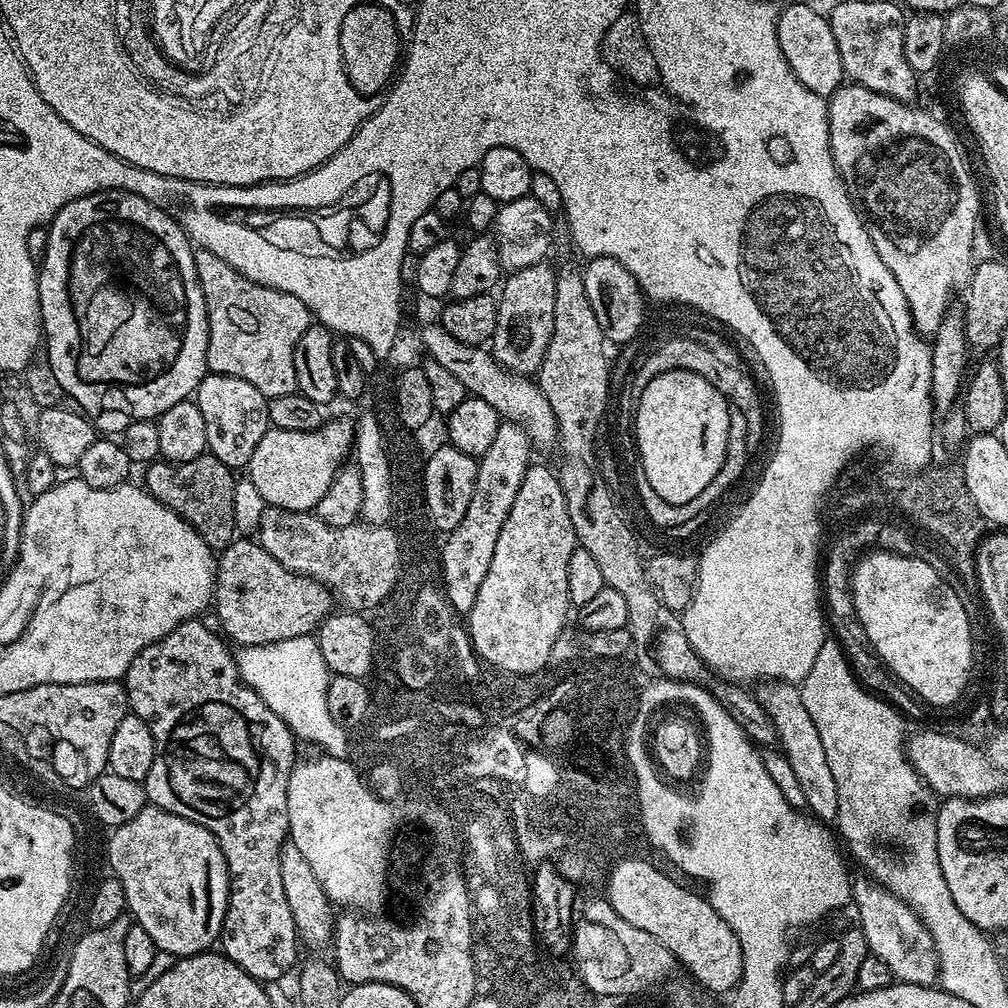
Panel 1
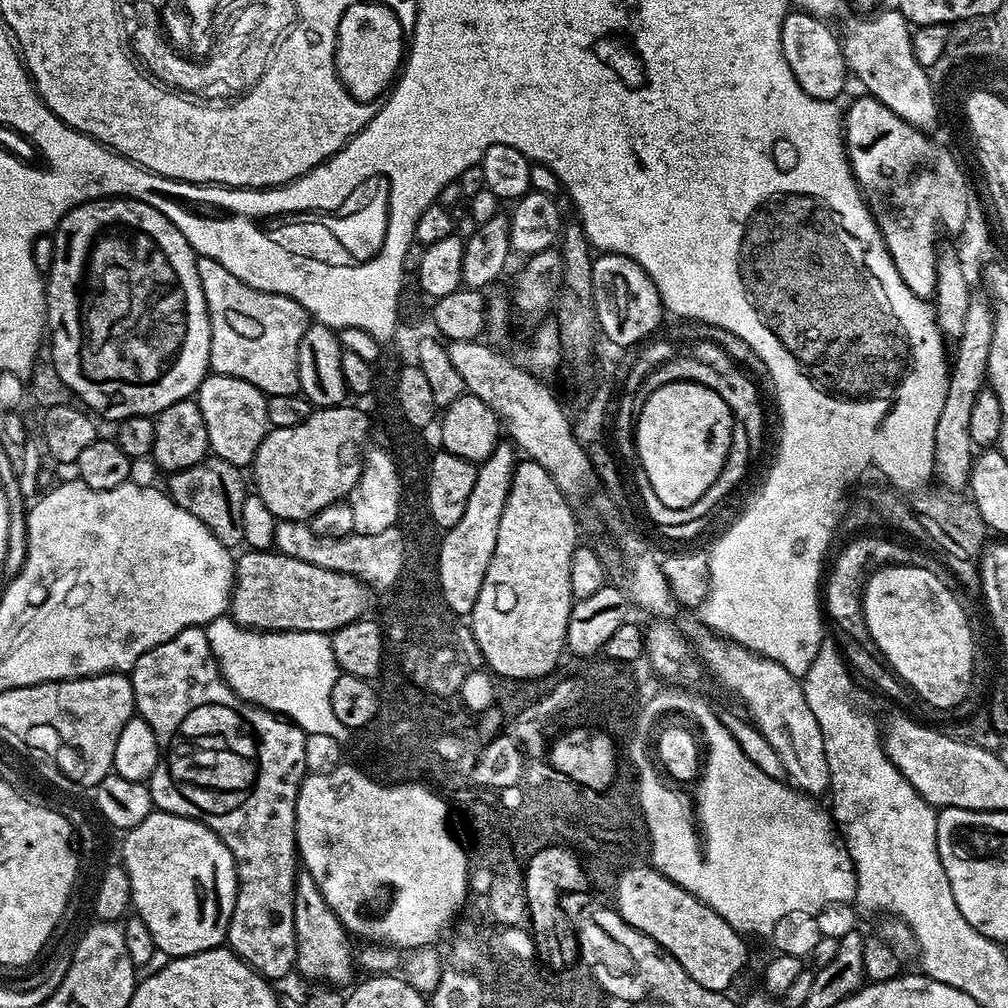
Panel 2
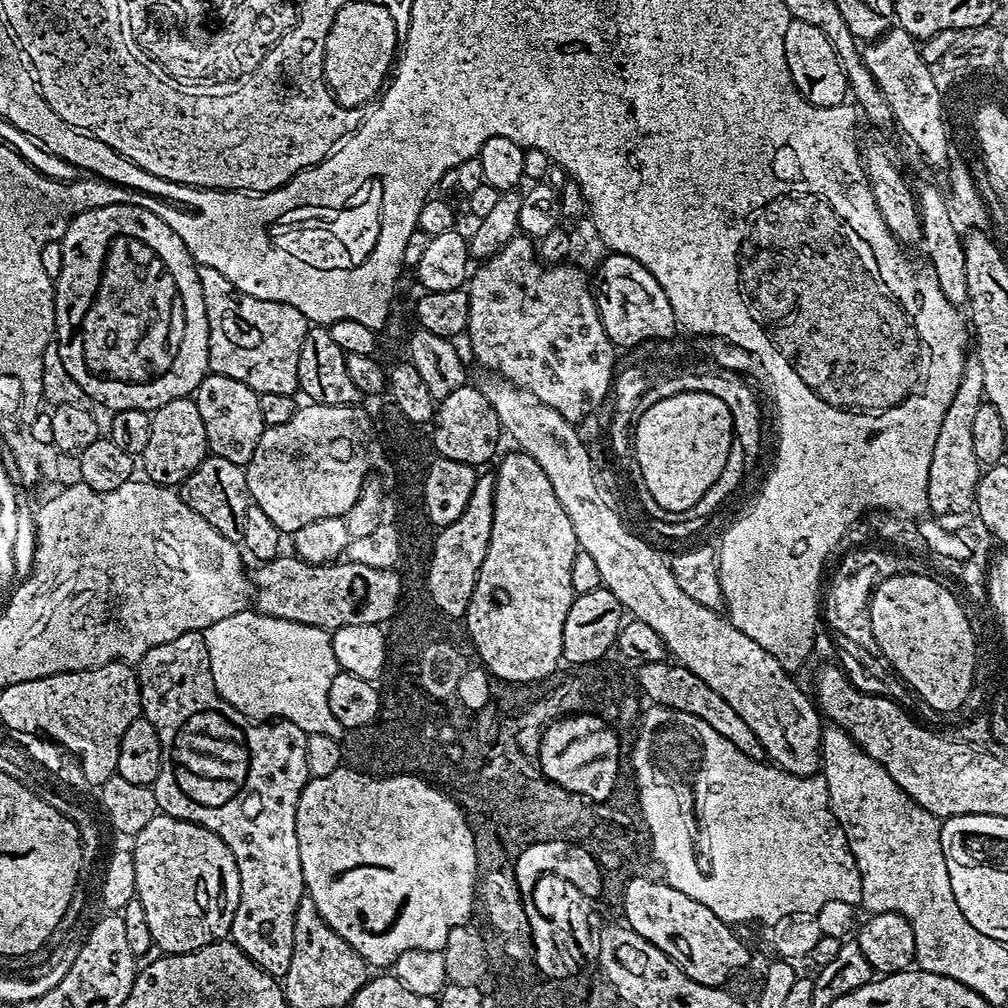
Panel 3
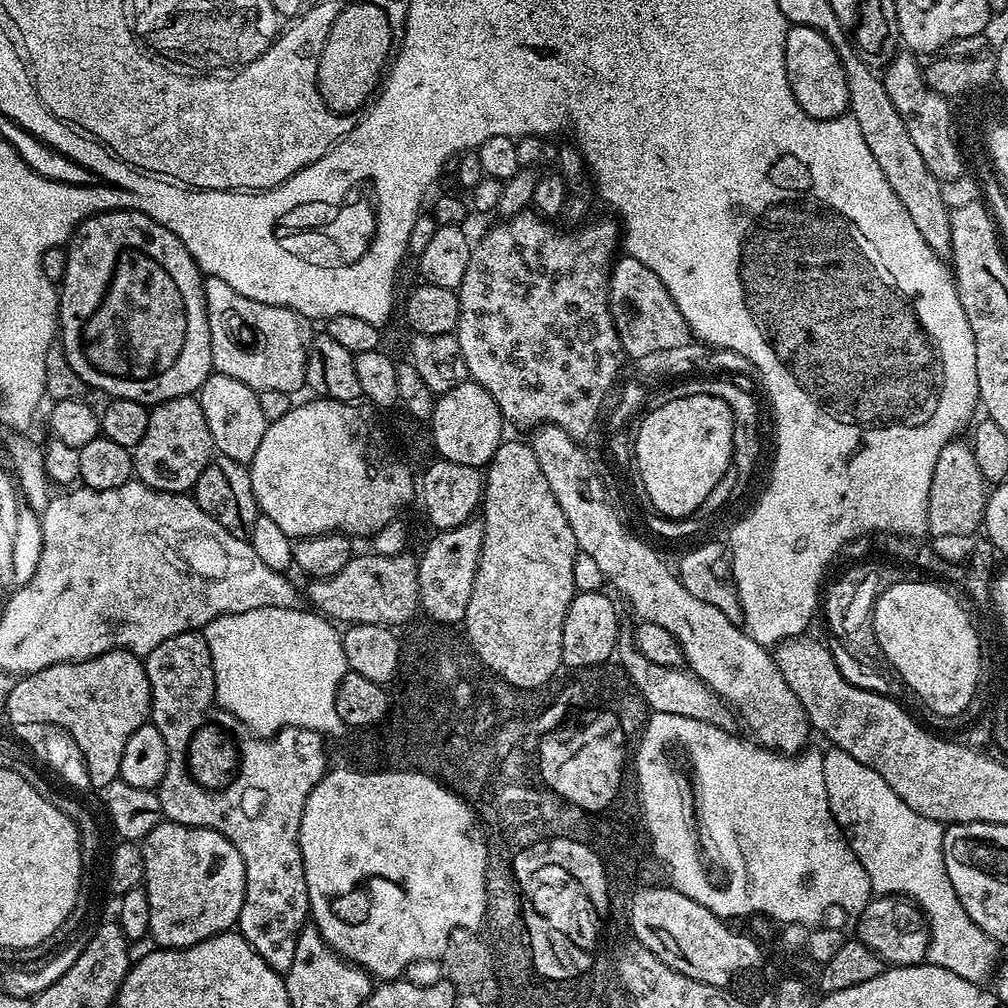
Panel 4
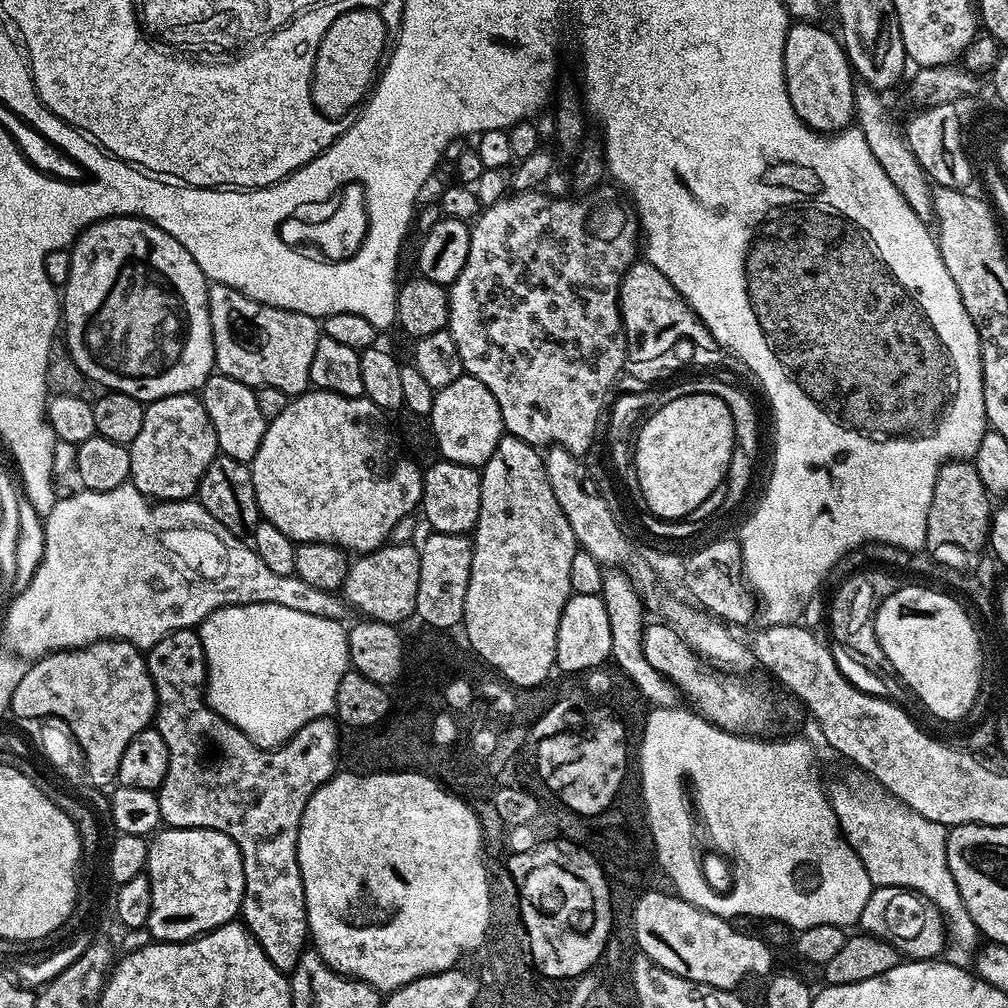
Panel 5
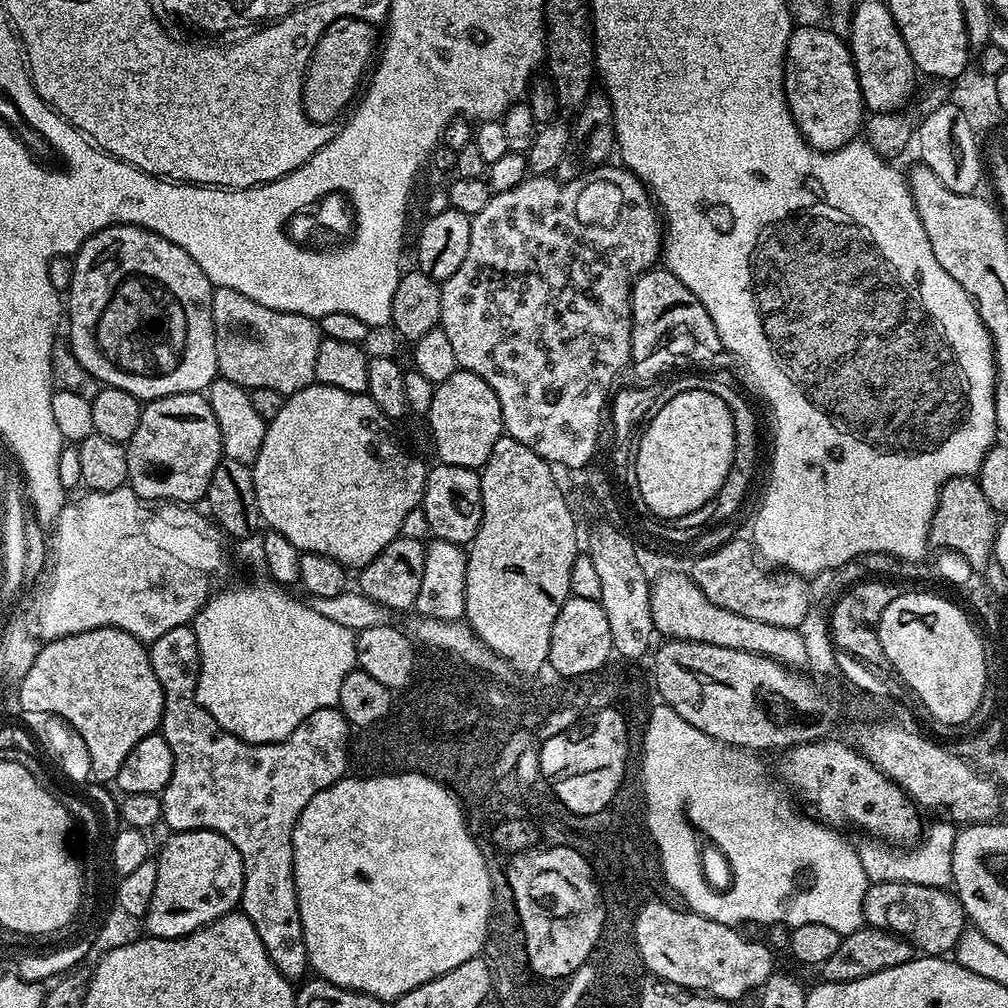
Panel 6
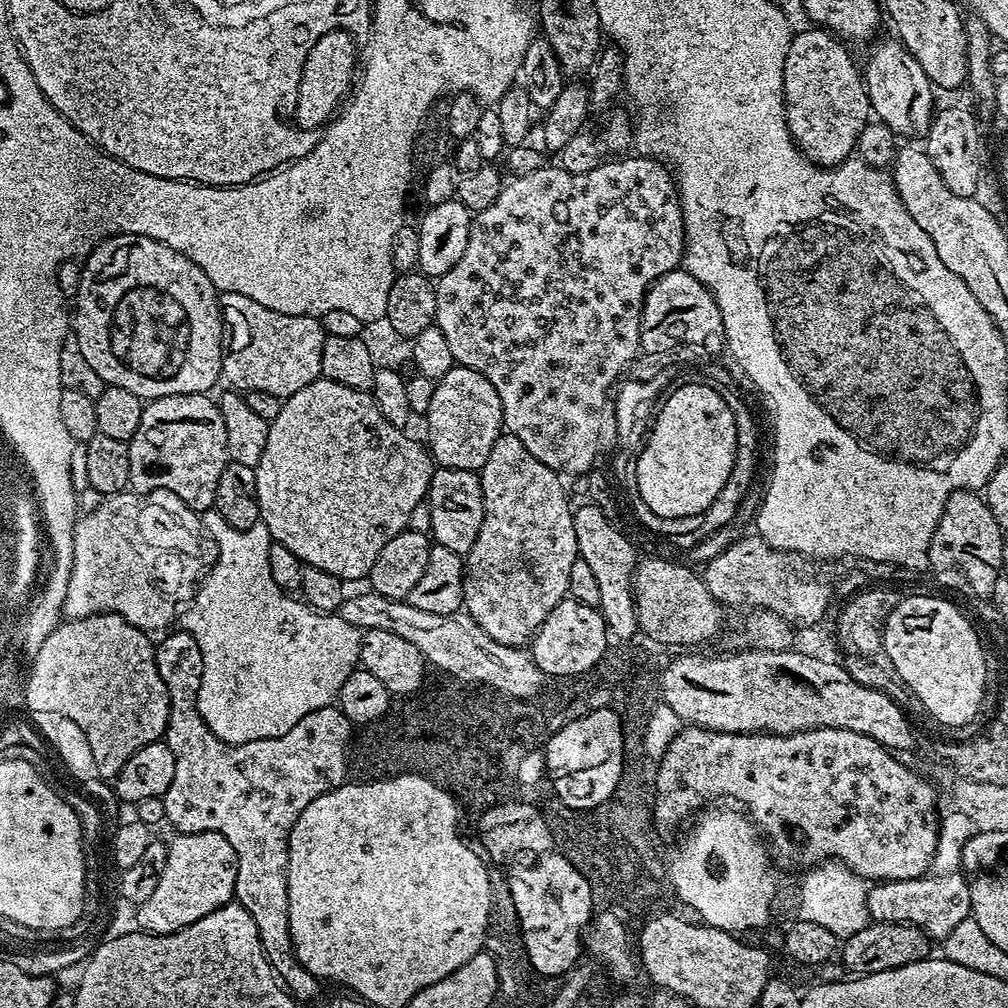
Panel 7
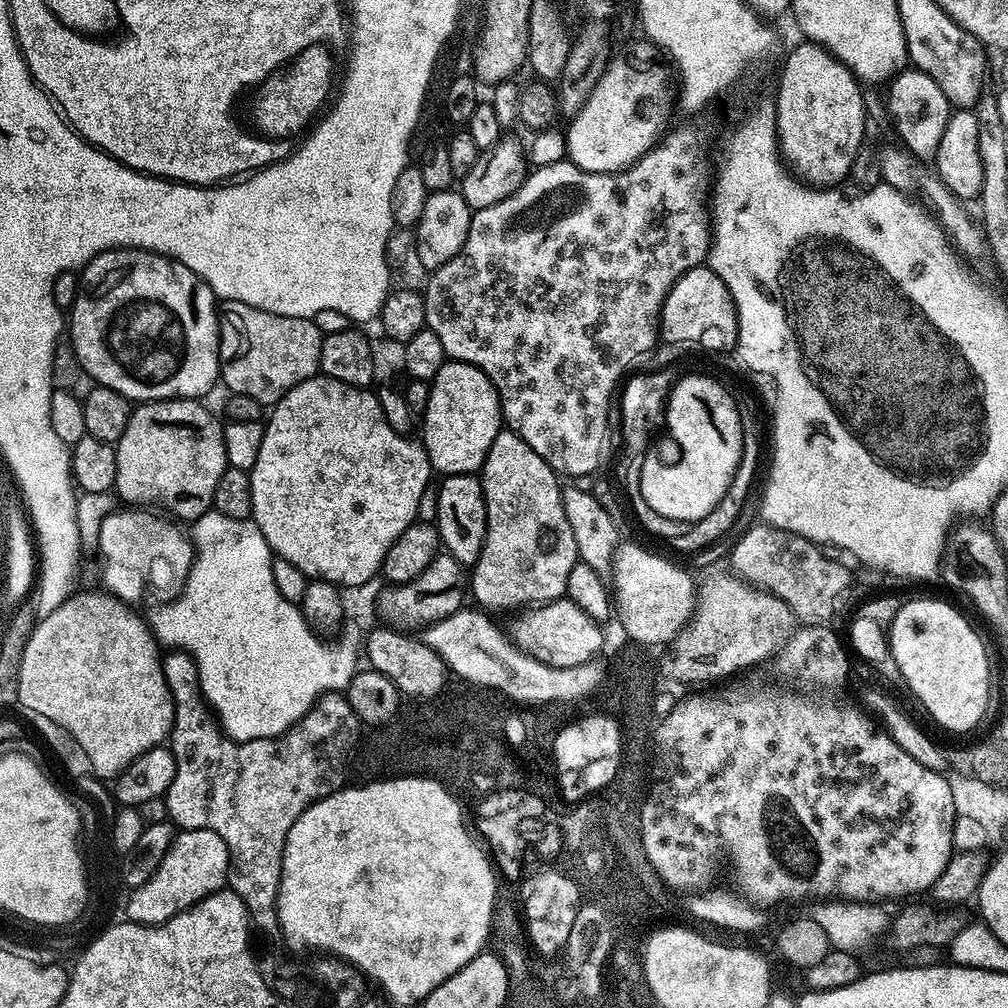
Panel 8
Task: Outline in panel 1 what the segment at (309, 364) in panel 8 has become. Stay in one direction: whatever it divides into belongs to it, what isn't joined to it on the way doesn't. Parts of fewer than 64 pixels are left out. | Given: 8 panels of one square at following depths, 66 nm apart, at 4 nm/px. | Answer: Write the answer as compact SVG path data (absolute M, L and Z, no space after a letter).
M195 253L196 273L208 307L207 371L242 378L269 398L297 392L294 350L314 317L294 294L246 278L218 254Z

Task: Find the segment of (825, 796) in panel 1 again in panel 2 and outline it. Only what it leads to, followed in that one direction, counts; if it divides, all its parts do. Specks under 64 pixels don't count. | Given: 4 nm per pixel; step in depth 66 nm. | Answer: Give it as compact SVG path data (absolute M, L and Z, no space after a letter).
M711 630L701 633L701 636L694 640L695 655L713 681L717 680L726 691L733 692L744 703L743 711L747 719L765 736L778 754L787 772L787 779L801 792L813 798L820 798L823 792L825 795L830 789L830 766L826 762L826 750L822 746L822 730L818 730L818 718L814 718L810 705L806 703L803 683L797 676L790 674L790 670L783 664L759 656L757 652L752 652L733 640L725 640Z

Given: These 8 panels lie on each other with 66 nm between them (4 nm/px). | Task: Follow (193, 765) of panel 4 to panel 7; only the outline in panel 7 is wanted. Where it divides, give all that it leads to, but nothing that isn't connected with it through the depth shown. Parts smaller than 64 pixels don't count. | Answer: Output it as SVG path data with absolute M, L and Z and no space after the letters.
M171 632L167 633L169 636L161 644L159 641L155 645L158 674L162 674L162 682L166 682L166 694L170 698L166 742L170 750L174 750L174 782L170 782L170 790L166 790L163 796L164 819L176 827L177 833L217 832L226 838L226 842L230 842L230 846L234 846L238 862L235 903L241 904L246 914L254 918L262 950L288 995L297 1002L312 1000L319 994L322 981L301 966L292 948L288 913L288 839L302 810L306 810L314 798L331 792L331 786L340 780L344 767L344 741L345 737L350 736L350 722L339 706L329 706L306 714L306 718L299 720L289 732L278 738L245 744L227 744L219 740L196 709L202 670L198 642L194 642L189 632Z

